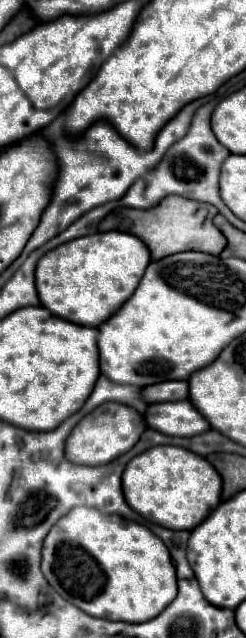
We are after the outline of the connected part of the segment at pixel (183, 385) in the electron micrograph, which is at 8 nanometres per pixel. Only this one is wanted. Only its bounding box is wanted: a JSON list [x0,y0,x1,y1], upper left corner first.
[140,380,188,404]

